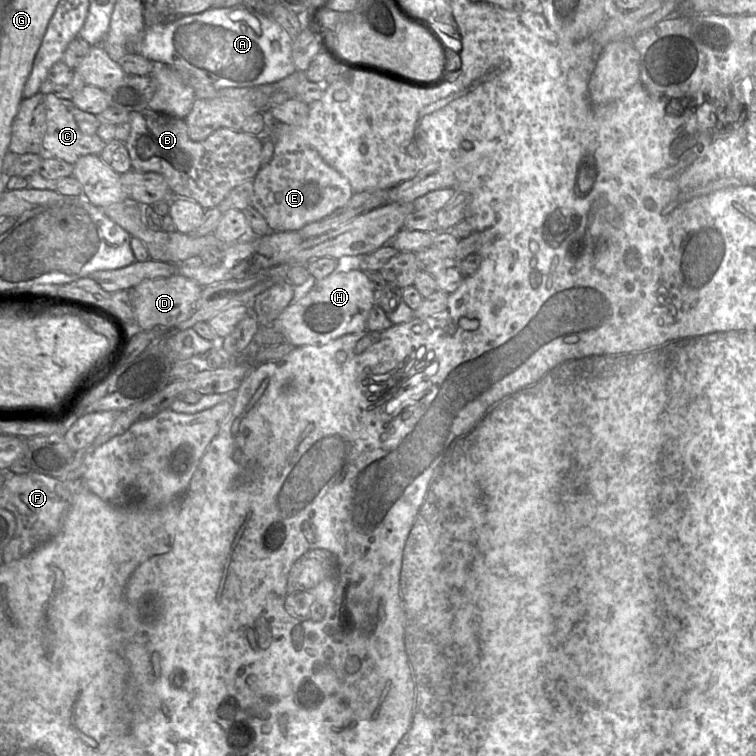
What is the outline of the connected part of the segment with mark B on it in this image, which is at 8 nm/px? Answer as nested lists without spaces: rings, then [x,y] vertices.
[[[150,108],[129,112],[130,133],[124,142],[130,156],[132,169],[136,172],[161,174],[175,197],[186,197],[199,203],[205,210],[218,207],[231,190],[247,180],[253,180],[261,169],[263,140],[260,136],[229,128],[220,128],[205,140],[195,142],[188,135],[184,119],[156,112]]]

